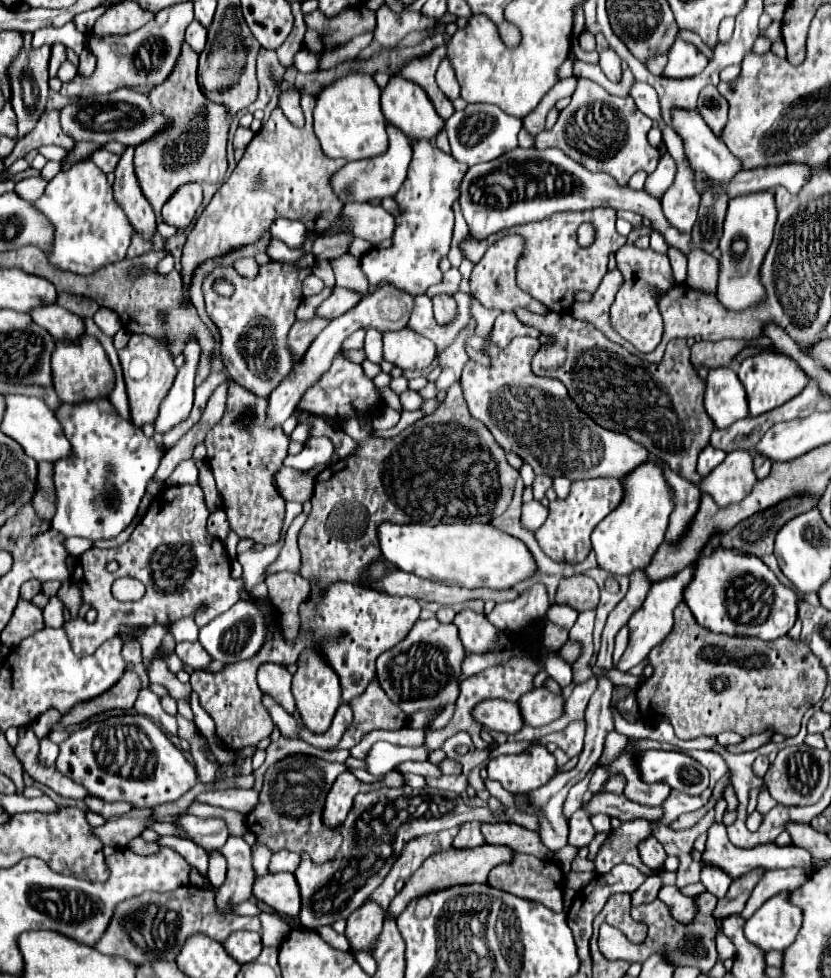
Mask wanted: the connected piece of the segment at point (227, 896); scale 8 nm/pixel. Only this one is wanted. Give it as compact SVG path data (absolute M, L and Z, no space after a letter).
M230 837L222 849L218 849L228 863L228 873L224 887L220 887L216 895L218 909L222 913L230 913L230 907L234 903L242 903L250 899L252 885L256 879L254 867L252 867L252 853L250 845L244 839Z

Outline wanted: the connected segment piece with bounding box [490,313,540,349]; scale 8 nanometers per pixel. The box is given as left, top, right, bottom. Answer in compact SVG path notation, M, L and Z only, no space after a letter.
M500 313L496 323L494 323L494 329L490 333L492 341L504 349L514 337L538 337L540 331L530 327L530 325L524 325L516 319L514 313Z

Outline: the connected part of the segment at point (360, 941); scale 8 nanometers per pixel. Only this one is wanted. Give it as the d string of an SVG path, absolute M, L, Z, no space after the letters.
M364 903L346 921L346 937L352 951L374 951L374 941L382 933L384 909L376 903Z

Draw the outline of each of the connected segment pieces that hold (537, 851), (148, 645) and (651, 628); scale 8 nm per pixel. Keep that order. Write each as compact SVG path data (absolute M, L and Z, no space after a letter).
M500 823L500 825L482 825L480 827L486 843L502 843L508 847L514 847L518 853L534 855L542 861L550 859L552 853L544 847L540 841L540 835L534 831L528 831L516 823Z
M150 627L150 629L146 629L146 633L142 637L138 637L138 641L142 643L144 659L150 659L150 655L162 643L162 639L164 639L166 633L168 633L168 627Z
M694 565L686 567L684 571L680 571L680 573L678 573L676 577L672 577L672 579L652 583L652 587L650 587L650 591L648 591L648 595L646 595L646 601L644 601L642 609L638 609L638 611L632 615L632 619L628 621L628 627L630 627L630 645L628 645L628 649L624 651L620 663L616 665L618 671L628 673L634 665L638 665L644 657L648 657L650 649L654 649L656 645L660 645L660 643L666 639L666 635L672 631L672 623L674 623L672 611L674 611L676 605L682 601L682 591L684 591L686 583L690 583L692 571L694 571Z

